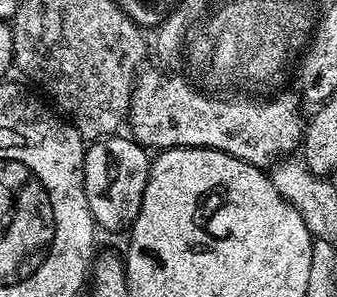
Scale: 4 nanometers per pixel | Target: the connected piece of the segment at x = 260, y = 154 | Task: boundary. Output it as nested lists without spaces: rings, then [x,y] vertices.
[[[146,66],[133,80],[133,92],[129,102],[127,131],[136,142],[146,149],[170,147],[202,147],[222,151],[236,159],[242,159],[252,167],[272,168],[282,157],[289,157],[302,146],[303,119],[297,112],[293,99],[277,99],[274,103],[256,103],[253,97],[214,97],[212,94],[189,84],[181,75],[164,75],[155,68]]]

